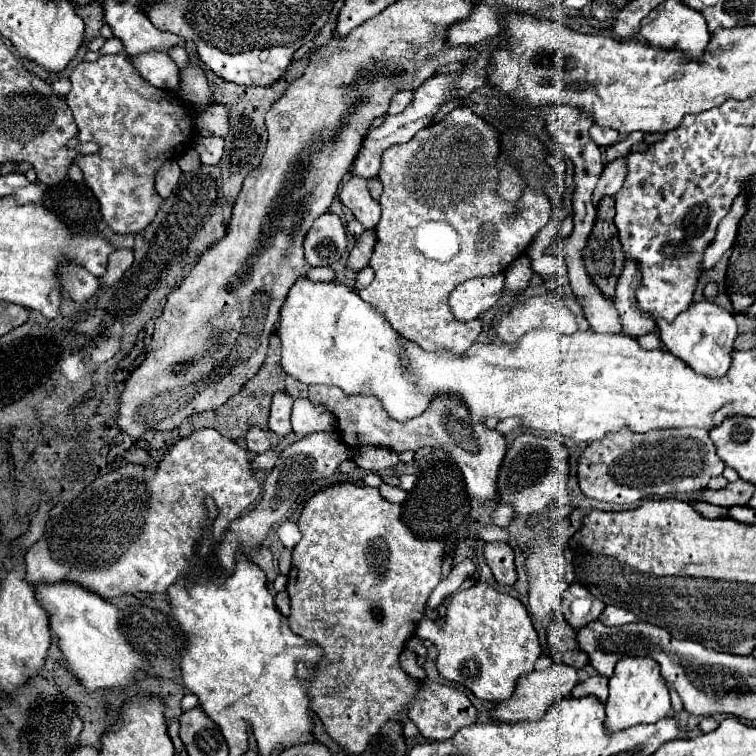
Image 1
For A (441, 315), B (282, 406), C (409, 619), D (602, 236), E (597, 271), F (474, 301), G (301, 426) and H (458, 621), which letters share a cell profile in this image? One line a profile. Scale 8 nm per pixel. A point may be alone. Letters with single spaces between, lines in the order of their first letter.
A
B
C
D E
F
G
H

